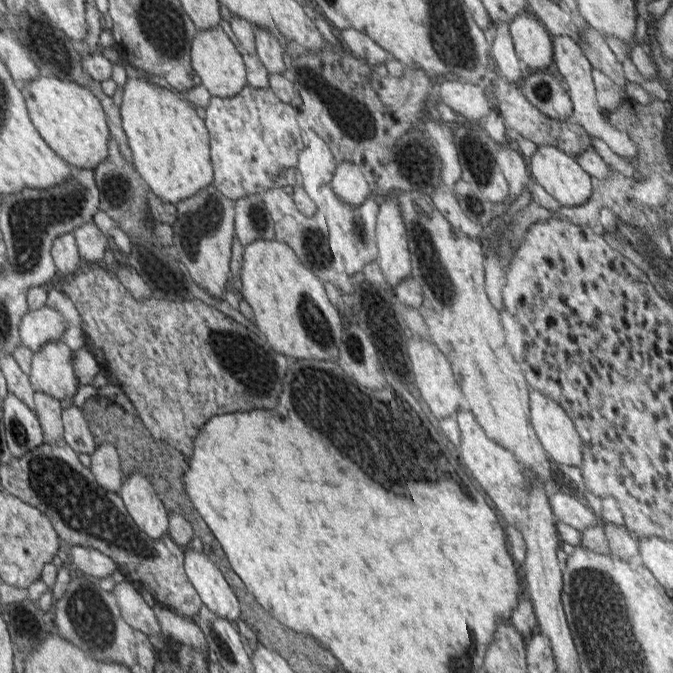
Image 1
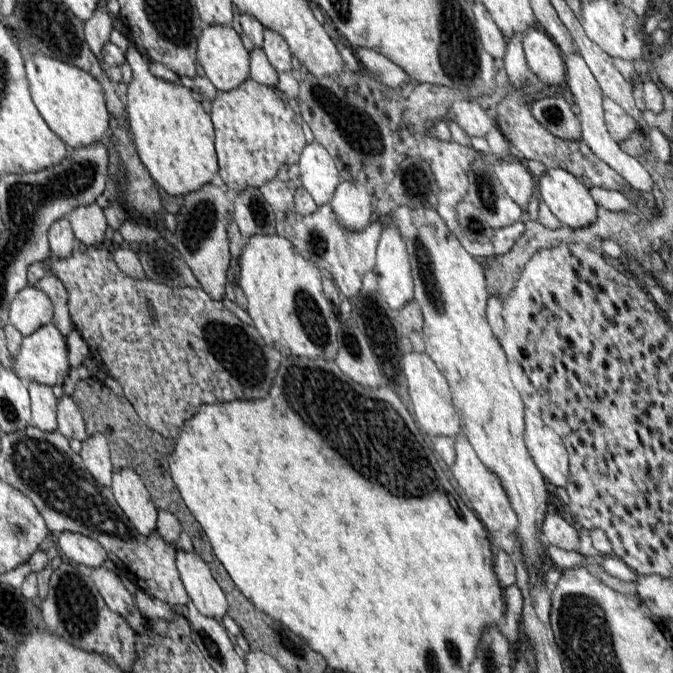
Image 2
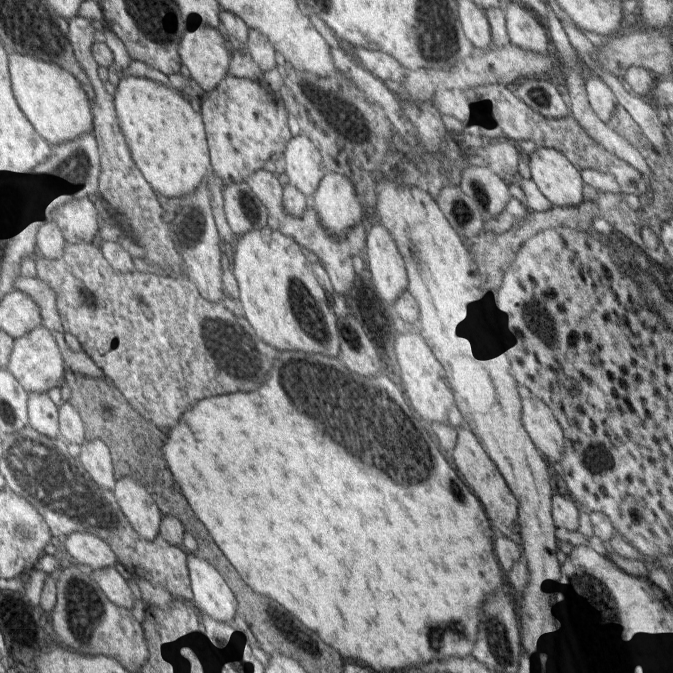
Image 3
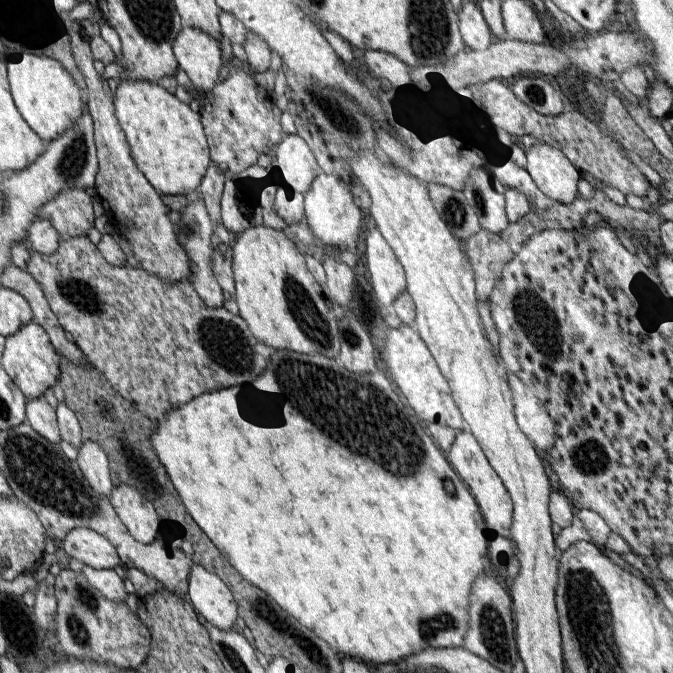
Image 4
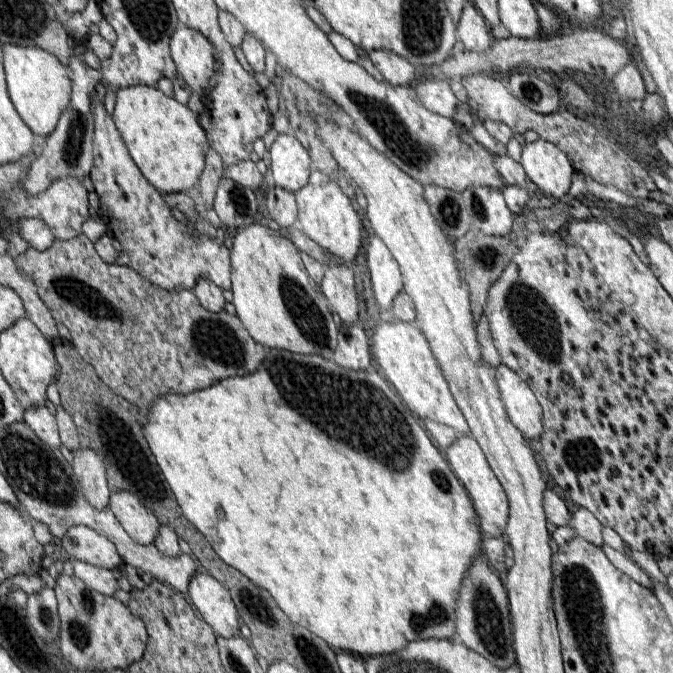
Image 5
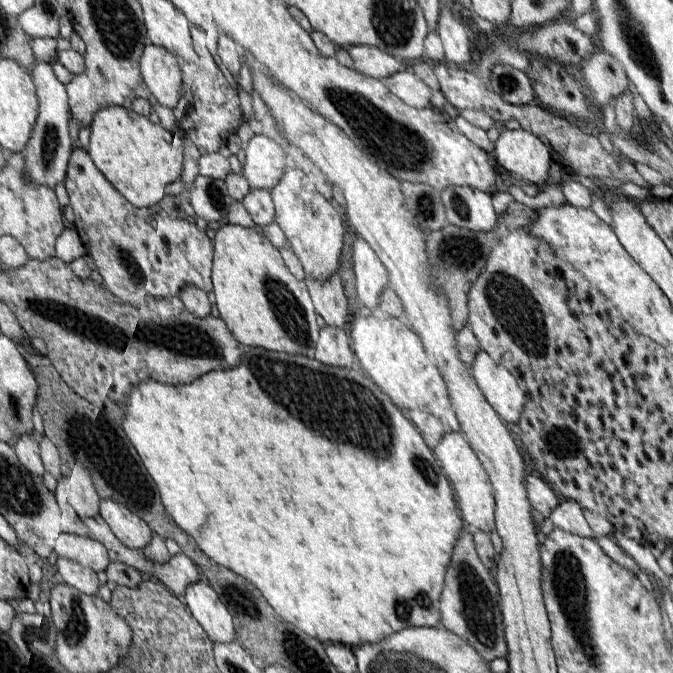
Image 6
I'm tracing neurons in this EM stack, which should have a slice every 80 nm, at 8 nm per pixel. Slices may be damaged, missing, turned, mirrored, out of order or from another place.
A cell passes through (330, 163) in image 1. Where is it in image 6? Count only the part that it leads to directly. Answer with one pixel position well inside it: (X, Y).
(266, 164)

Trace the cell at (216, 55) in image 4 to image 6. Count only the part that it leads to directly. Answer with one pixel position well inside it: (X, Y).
(160, 68)

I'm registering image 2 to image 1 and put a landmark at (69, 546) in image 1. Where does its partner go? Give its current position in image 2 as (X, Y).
(59, 532)

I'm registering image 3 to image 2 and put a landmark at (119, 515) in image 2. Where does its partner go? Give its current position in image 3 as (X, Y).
(125, 516)

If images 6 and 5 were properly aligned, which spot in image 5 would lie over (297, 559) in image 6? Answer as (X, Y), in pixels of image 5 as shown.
(305, 560)

